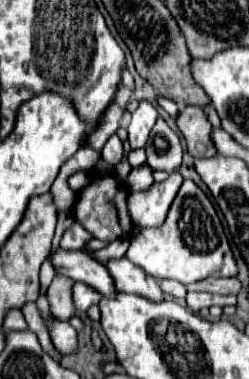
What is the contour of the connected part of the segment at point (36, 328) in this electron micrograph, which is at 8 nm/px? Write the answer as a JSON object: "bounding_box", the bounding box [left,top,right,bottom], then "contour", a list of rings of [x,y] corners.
{"bounding_box":[22,302,60,362],"contour":[[[34,302],[24,304],[24,306],[22,306],[22,314],[24,314],[24,318],[26,318],[28,328],[38,334],[38,340],[40,340],[42,348],[44,348],[54,360],[60,362],[60,354],[52,348],[52,342],[48,340],[48,334],[46,334],[46,330],[44,330],[44,324],[42,324],[42,318],[40,318],[40,314],[38,314],[38,310],[36,310],[36,304],[34,304]]]}

